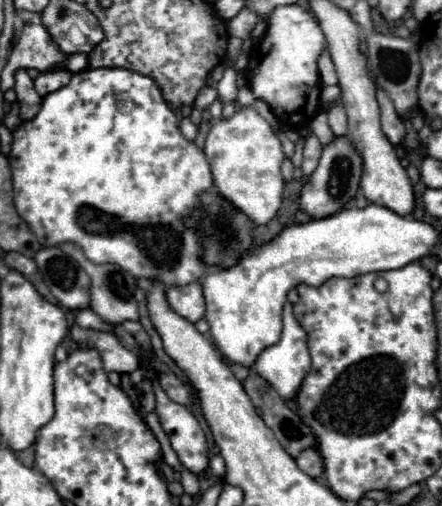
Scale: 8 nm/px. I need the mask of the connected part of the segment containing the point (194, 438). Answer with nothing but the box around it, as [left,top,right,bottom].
[155,388,207,476]

